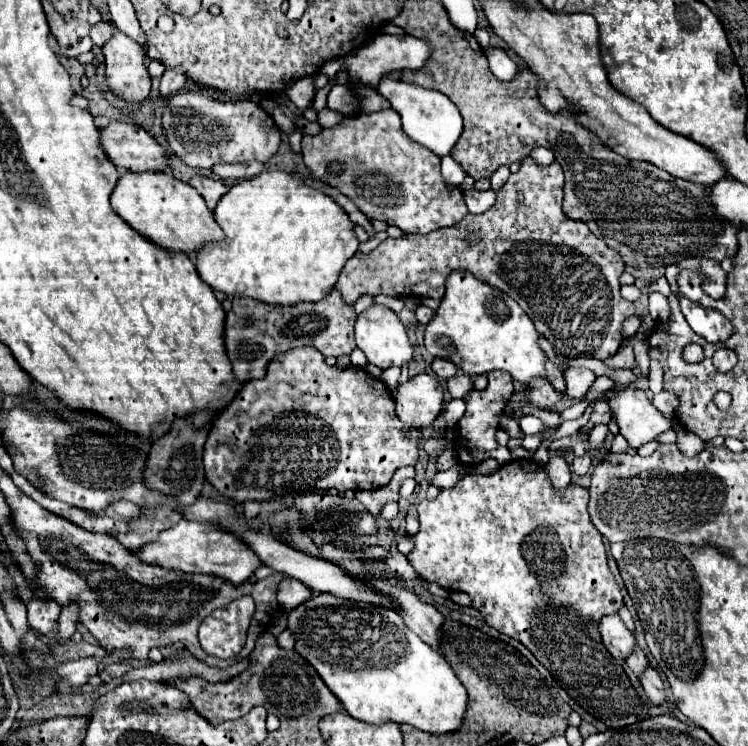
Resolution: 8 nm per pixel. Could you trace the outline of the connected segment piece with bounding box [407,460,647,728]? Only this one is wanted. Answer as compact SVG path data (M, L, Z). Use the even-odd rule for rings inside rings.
M513 460L509 464L503 464L497 472L487 474L487 476L467 474L453 488L441 490L441 494L435 500L421 500L417 504L421 528L419 528L417 536L413 536L415 546L407 554L407 560L409 560L409 564L413 566L413 570L421 578L439 584L445 590L469 594L471 596L471 606L477 608L483 614L485 622L489 626L497 628L499 632L503 632L503 634L519 640L521 644L525 644L533 652L533 656L555 676L555 680L567 690L567 694L571 694L571 698L579 706L589 710L593 716L601 718L607 724L607 728L621 728L621 726L629 726L629 724L633 724L633 722L637 722L641 718L647 718L647 708L639 700L639 696L633 690L633 686L631 686L627 674L623 672L623 668L615 666L613 656L607 652L607 648L603 646L601 636L599 636L599 620L603 616L607 616L607 614L617 614L617 610L623 608L623 596L621 596L621 590L619 590L613 574L609 572L605 546L603 546L603 536L591 524L591 518L589 518L589 512L587 512L587 502L589 502L589 492L585 488L581 488L581 486L573 486L571 484L563 494L553 490L549 480L547 480L547 472L543 470L541 464L537 464L533 460Z

